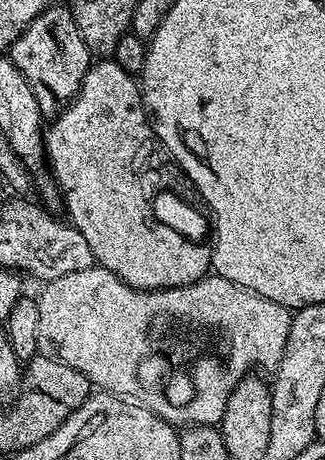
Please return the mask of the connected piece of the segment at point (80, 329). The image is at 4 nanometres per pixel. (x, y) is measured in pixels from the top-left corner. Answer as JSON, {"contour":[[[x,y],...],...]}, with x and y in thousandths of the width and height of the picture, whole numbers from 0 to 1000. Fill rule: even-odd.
{"contour":[[[295,574],[283,583],[258,583],[258,591],[209,591],[209,600],[185,600],[172,609],[145,613],[126,628],[129,641],[117,639],[111,648],[120,665],[114,767],[145,778],[185,783],[209,791],[209,800],[234,800],[234,809],[255,813],[277,828],[280,841],[305,850],[372,857],[431,883],[452,883],[471,900],[492,904],[538,930],[671,926],[689,904],[689,887],[702,887],[702,861],[714,861],[738,826],[785,800],[797,807],[849,807],[886,748],[898,678],[883,665],[849,661],[849,652],[825,652],[825,643],[800,643],[800,635],[775,635],[775,626],[714,617],[714,609],[689,609],[668,600],[637,600],[575,622],[545,622],[514,630],[412,630],[394,617],[382,617],[382,609],[369,609],[345,591]]]}

